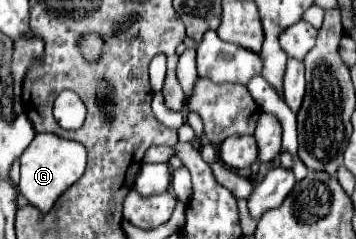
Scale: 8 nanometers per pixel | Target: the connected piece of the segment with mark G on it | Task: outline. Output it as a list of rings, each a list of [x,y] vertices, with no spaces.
[[[38,133],[34,141],[26,147],[26,151],[20,155],[18,189],[30,205],[40,209],[42,213],[48,213],[54,207],[56,199],[82,177],[84,167],[86,167],[86,149],[80,143],[62,139],[54,133]]]

